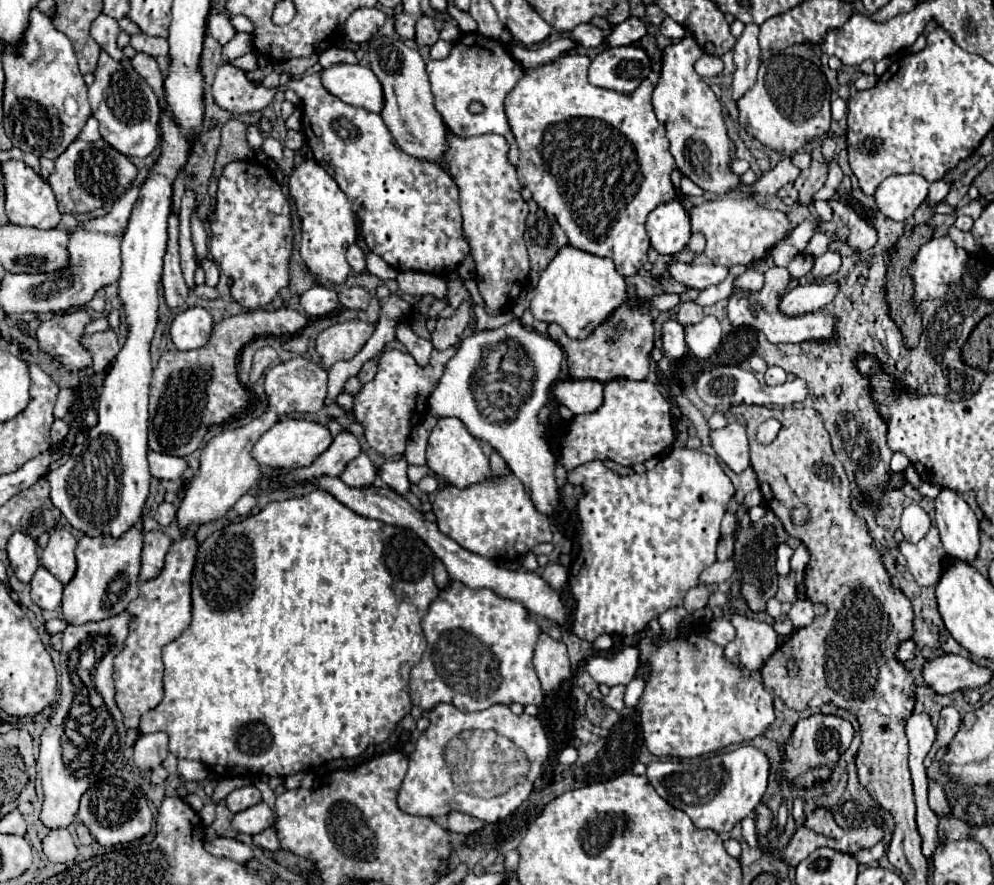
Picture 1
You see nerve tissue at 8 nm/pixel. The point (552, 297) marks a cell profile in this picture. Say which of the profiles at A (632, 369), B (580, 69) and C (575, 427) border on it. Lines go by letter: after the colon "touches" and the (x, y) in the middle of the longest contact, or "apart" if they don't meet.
A: touches (597, 326)
B: touches (599, 256)
C: apart

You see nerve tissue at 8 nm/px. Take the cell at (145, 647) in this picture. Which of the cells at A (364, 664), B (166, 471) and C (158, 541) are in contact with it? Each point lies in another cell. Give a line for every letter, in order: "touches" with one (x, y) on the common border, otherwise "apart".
A: touches (174, 638)
B: apart
C: touches (163, 566)

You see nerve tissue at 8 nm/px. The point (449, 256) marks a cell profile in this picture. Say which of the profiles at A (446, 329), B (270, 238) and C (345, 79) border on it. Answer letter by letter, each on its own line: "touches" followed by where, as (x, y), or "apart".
A: apart
B: apart
C: touches (342, 100)

